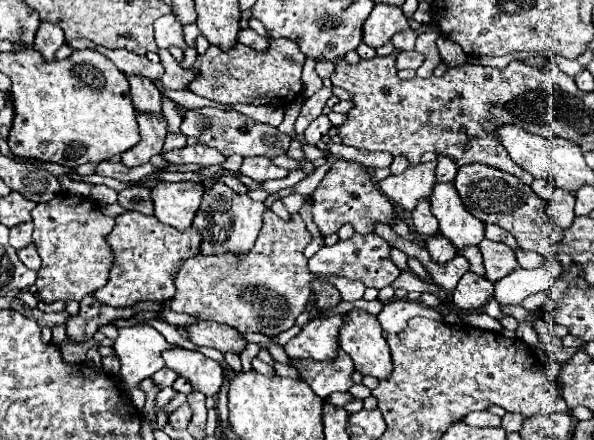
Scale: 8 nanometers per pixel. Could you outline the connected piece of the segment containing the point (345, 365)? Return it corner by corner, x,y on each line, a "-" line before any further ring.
338,352
338,358
332,362
316,362
316,360
292,360
292,364
302,374
304,382
312,386
314,394
320,398
328,398
332,392
348,392
352,382
352,360
346,352

